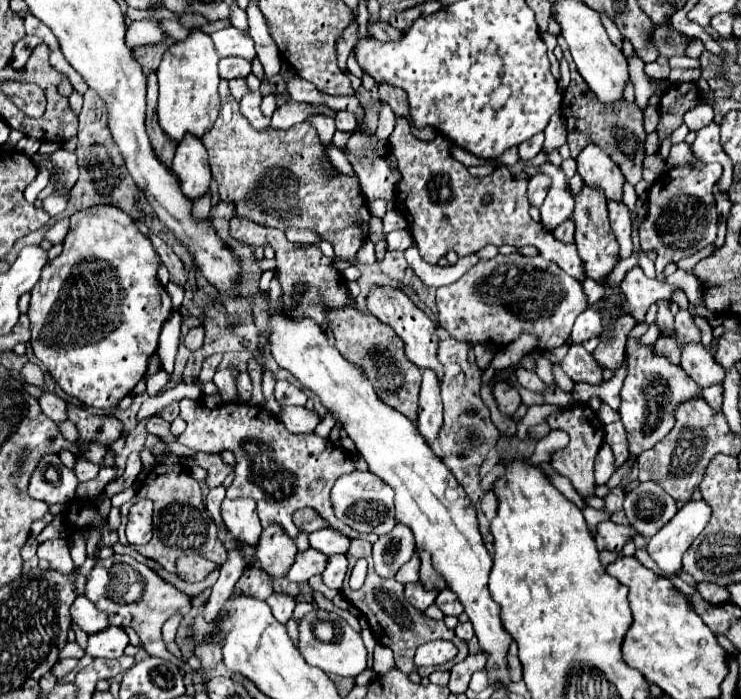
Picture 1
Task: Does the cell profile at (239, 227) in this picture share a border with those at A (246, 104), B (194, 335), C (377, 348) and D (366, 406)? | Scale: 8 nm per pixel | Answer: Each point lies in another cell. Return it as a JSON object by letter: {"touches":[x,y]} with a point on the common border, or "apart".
{"A":"apart","B":"apart","C":{"touches":[333,309]},"D":{"touches":[304,318]}}

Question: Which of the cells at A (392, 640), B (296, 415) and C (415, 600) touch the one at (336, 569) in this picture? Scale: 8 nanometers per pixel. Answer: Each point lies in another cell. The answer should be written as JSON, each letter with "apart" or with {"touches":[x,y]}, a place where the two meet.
{"A":{"touches":[347,560]},"B":"apart","C":"apart"}

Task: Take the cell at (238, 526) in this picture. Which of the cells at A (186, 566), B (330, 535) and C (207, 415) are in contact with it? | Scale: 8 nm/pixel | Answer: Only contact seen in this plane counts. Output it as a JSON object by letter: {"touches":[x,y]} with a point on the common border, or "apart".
{"A":"apart","B":"apart","C":{"touches":[256,506]}}

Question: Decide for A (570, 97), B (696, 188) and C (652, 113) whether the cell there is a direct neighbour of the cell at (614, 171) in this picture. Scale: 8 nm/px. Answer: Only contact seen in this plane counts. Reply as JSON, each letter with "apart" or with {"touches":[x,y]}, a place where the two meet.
{"A":{"touches":[607,156]},"B":"apart","C":"apart"}

